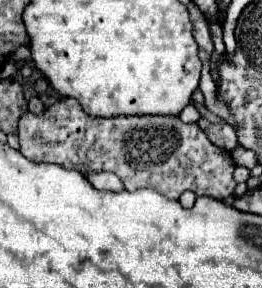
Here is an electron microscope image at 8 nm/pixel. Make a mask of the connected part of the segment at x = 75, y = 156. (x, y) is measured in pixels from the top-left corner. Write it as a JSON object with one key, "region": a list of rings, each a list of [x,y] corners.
{"region":[[[61,98],[45,110],[45,114],[35,116],[31,112],[23,114],[19,120],[19,144],[21,154],[33,162],[51,162],[63,168],[73,168],[79,172],[101,172],[109,170],[117,174],[125,190],[153,188],[167,198],[179,198],[185,190],[195,192],[195,196],[211,196],[215,200],[227,200],[233,196],[237,186],[233,178],[235,162],[231,154],[209,142],[197,124],[185,124],[179,116],[115,116],[115,118],[93,118],[83,112],[75,98]]]}

